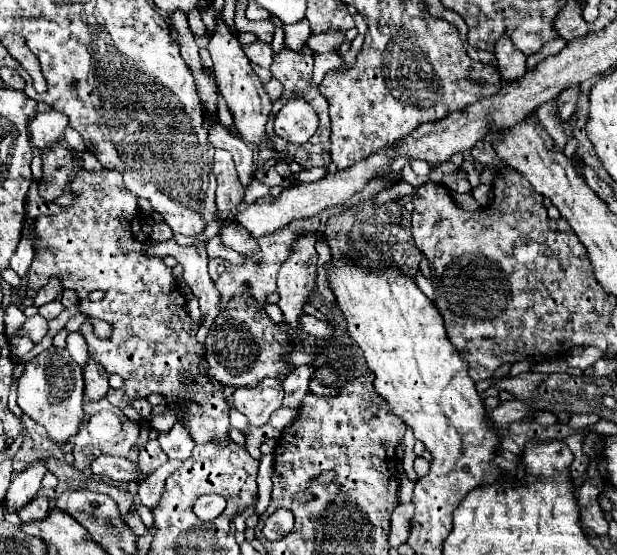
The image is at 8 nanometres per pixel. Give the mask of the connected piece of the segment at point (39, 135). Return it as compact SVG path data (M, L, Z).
M46 112L46 114L38 114L32 122L30 122L30 134L32 134L32 144L38 148L40 156L44 156L52 144L56 144L64 132L64 128L68 126L66 116L62 112Z

